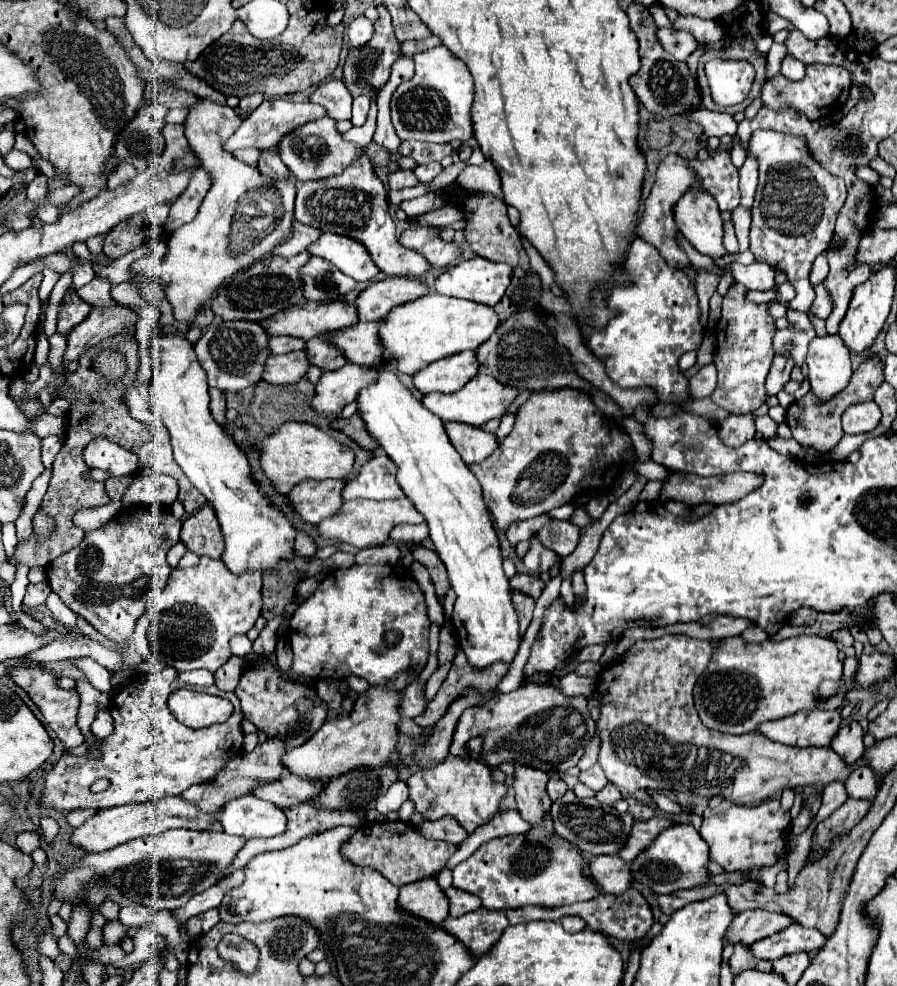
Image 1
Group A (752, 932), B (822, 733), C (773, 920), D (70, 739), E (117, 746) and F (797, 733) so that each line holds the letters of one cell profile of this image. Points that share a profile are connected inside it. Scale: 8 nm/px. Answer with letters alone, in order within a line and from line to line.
A C
B F
D
E

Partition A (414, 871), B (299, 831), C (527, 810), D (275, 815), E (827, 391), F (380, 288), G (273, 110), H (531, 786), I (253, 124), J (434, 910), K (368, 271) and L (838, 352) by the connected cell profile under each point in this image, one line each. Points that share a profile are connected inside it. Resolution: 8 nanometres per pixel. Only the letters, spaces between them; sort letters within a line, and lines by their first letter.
A
B
C H
D
E L
F
G I
J
K

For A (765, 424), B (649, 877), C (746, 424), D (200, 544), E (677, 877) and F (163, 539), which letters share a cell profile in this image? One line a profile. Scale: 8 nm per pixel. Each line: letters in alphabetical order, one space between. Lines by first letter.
A
B E
C
D
F

